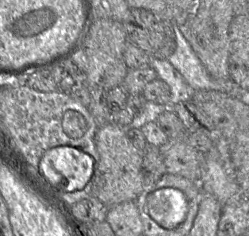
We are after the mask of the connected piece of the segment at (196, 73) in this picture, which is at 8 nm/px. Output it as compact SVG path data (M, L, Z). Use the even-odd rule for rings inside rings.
M173 17L171 18L171 24L176 36L176 50L168 58L168 62L181 74L185 82L194 91L219 91L220 81L215 80L208 74Z

